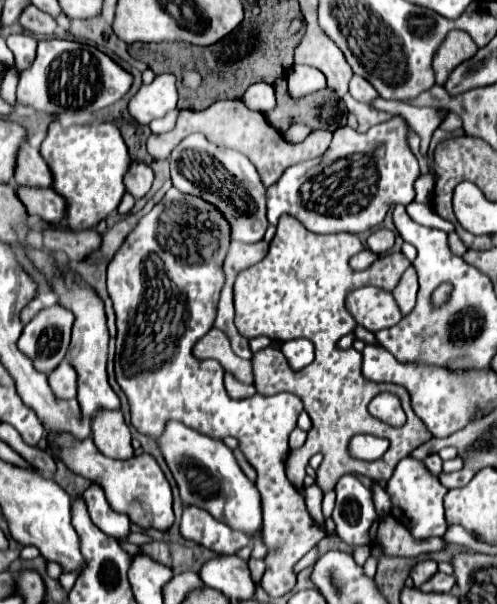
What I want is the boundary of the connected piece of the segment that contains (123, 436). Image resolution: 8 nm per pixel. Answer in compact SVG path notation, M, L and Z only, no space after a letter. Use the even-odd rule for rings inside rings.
M102 410L98 416L94 416L92 440L96 448L112 460L130 460L130 456L134 456L130 430L120 410Z

